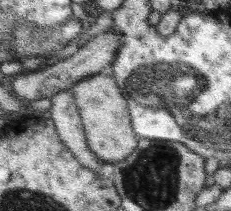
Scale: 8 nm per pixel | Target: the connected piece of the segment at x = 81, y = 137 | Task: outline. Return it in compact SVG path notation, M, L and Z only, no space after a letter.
M70 90L58 91L51 99L53 103L47 116L56 122L57 134L63 139L81 165L88 166L95 173L101 171L102 163L97 154L89 149L87 135L84 134L84 122L77 109L75 97Z

